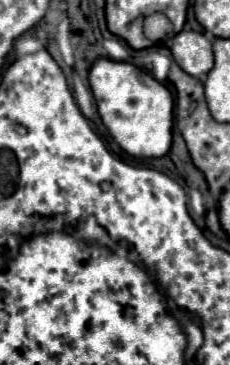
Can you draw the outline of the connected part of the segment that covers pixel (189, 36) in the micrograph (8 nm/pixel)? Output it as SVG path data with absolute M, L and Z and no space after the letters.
M181 30L175 38L171 38L169 48L175 62L195 78L207 74L209 68L213 68L211 42L201 32Z

